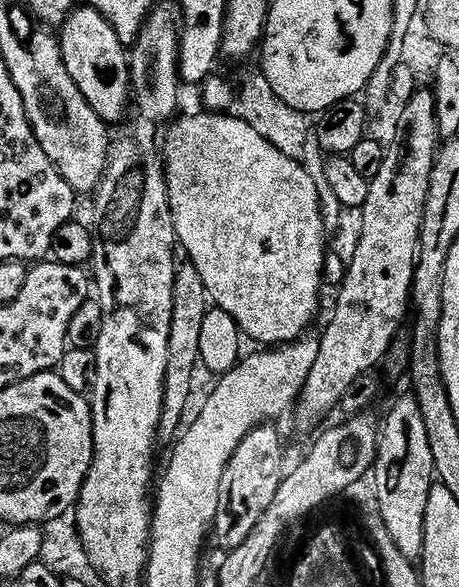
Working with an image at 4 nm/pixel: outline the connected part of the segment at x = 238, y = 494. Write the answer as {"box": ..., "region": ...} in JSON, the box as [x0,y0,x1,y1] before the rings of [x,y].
{"box":[222,425,285,551],"region":[[[263,425],[251,435],[241,445],[239,453],[245,456],[245,462],[235,457],[231,460],[227,470],[227,491],[229,489],[229,505],[233,515],[233,524],[222,539],[224,550],[230,551],[239,548],[245,543],[249,535],[253,533],[256,525],[261,522],[267,509],[274,501],[274,493],[280,487],[285,476],[283,469],[283,455],[285,449],[280,435],[273,429],[274,426]]]}

